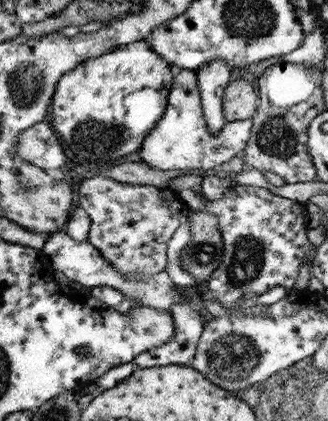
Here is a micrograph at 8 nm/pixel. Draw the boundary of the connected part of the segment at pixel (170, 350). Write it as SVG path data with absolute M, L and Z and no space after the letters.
M186 304L176 305L171 310L176 332L174 339L163 347L144 351L132 362L142 369L174 364L185 364L193 360L198 351L199 340L203 336L204 321L196 309Z

